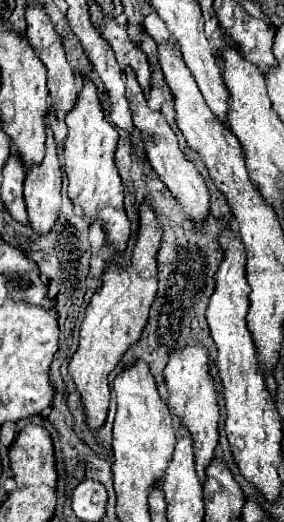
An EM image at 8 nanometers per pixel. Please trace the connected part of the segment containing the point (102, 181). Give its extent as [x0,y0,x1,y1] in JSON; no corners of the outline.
[63,82,131,252]

